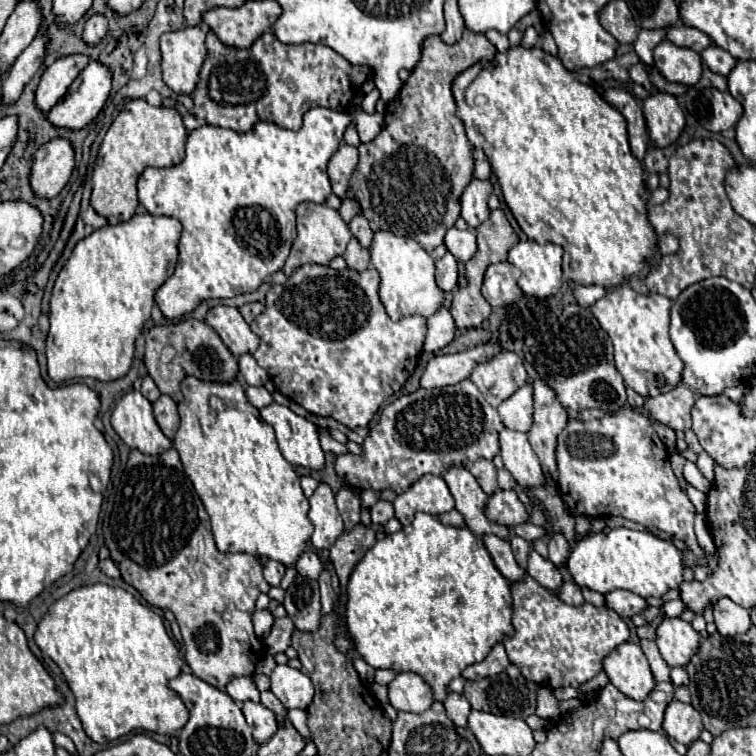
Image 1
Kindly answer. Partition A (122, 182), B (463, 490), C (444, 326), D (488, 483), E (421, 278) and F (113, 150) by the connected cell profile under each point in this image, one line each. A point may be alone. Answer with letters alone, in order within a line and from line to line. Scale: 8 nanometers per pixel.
A F
B
C
D
E

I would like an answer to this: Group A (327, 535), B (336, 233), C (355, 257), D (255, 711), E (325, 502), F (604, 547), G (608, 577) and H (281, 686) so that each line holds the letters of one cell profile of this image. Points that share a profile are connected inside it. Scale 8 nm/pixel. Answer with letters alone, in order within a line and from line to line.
A E
B
C
D
F G
H

